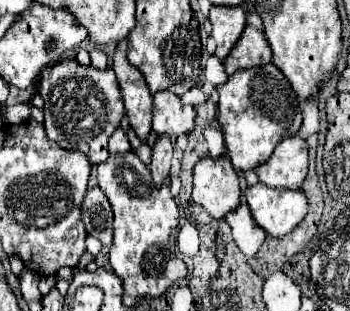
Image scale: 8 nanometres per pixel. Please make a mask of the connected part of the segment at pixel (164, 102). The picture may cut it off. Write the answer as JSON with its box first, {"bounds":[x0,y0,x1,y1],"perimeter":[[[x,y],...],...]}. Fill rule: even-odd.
{"bounds":[152,92,196,140],"perimeter":[[[172,92],[154,94],[154,120],[152,130],[156,136],[170,136],[172,140],[180,134],[190,134],[194,130],[196,112],[192,106],[182,106],[180,98]]]}

